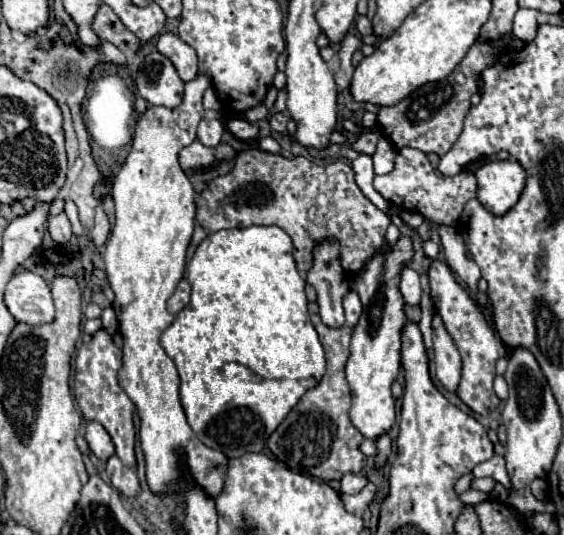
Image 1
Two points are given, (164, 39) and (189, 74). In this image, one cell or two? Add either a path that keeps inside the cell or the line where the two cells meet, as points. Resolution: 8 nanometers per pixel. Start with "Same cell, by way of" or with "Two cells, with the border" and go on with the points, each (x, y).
Same cell, by way of (181, 51)

